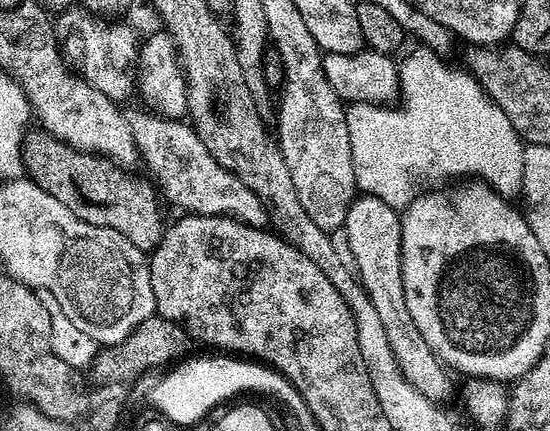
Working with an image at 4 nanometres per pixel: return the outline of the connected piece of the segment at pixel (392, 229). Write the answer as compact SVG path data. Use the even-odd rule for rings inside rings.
M362 194L355 197L354 203L348 208L348 216L344 227L348 236L348 248L352 248L352 266L362 288L372 300L377 315L380 316L388 343L391 344L392 354L396 358L400 371L407 378L409 384L416 388L430 402L445 404L450 393L455 393L456 386L450 383L451 373L447 370L441 358L434 349L420 336L420 328L416 328L416 320L412 320L412 312L408 312L408 300L404 300L404 276L402 275L402 219L399 211L393 210L384 200L376 200L376 196Z

